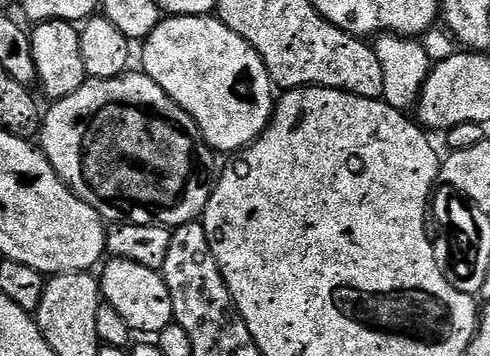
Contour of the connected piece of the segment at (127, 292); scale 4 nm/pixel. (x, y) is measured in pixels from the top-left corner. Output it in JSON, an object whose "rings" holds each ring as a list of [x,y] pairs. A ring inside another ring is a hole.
{"rings":[[[111,258],[102,270],[102,301],[117,308],[117,313],[125,319],[125,324],[129,324],[132,332],[144,330],[147,333],[144,335],[158,336],[167,326],[172,325],[175,313],[169,288],[165,288],[165,280],[160,271],[145,268],[145,264],[137,264],[128,258]]]}

